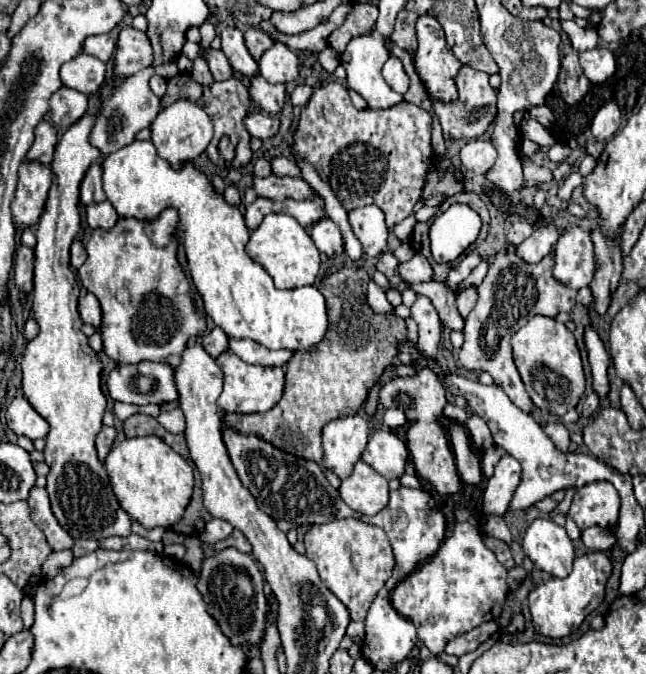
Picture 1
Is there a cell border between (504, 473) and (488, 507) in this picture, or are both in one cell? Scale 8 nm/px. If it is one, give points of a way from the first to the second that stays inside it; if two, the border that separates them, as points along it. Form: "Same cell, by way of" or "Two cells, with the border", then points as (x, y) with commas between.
Same cell, by way of (502, 493)

